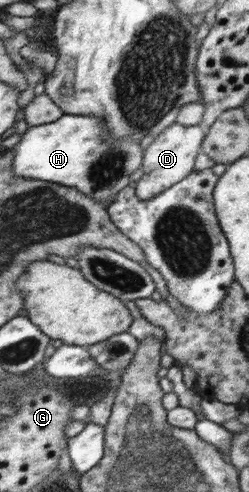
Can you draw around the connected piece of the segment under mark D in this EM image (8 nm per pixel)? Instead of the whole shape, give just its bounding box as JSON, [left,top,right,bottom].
[134,122,204,201]

